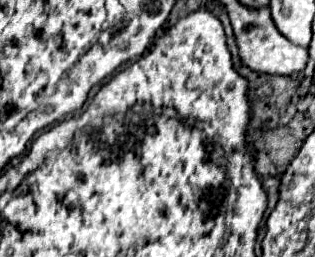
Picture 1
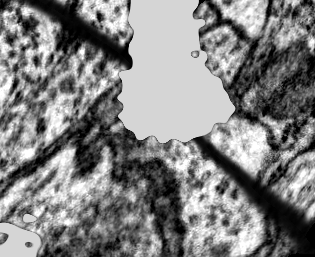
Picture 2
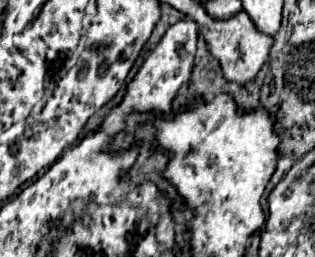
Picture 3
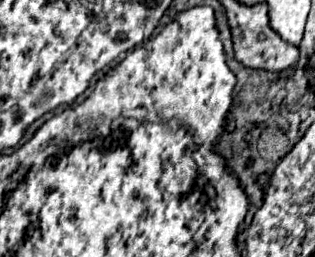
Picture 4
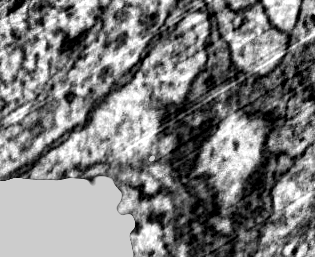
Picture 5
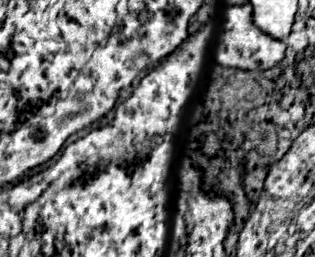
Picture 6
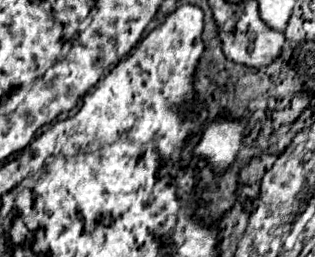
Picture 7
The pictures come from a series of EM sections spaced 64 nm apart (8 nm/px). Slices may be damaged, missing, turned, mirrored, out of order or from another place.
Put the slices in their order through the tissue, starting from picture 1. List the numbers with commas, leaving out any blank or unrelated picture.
1, 4, 6, 7, 5, 3, 2

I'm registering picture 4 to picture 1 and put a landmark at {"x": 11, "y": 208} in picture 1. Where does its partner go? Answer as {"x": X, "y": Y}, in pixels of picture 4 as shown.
{"x": 1, "y": 193}

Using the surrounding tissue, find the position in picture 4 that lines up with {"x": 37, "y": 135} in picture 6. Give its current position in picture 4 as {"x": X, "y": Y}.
{"x": 14, "y": 117}

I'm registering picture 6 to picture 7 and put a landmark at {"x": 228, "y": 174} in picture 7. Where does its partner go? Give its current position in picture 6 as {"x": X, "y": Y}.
{"x": 223, "y": 179}

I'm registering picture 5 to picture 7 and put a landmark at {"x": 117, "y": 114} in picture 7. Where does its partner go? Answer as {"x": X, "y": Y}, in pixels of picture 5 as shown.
{"x": 127, "y": 124}

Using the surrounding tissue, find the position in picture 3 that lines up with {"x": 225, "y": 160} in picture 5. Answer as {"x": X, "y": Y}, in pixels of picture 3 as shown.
{"x": 219, "y": 171}

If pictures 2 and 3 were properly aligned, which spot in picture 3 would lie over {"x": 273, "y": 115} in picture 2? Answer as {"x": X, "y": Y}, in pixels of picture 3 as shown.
{"x": 298, "y": 99}

